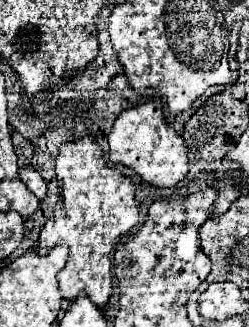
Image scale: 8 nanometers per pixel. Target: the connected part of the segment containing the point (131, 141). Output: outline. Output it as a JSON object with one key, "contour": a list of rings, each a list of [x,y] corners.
{"contour":[[[159,98],[123,110],[109,134],[109,160],[133,168],[145,182],[153,186],[171,188],[181,182],[189,172],[187,144],[163,116],[163,102]]]}

